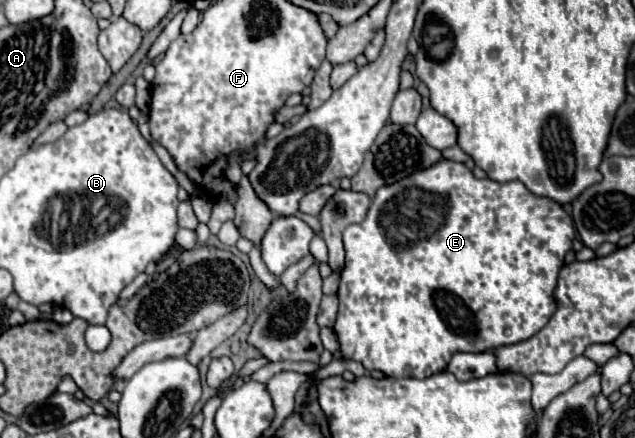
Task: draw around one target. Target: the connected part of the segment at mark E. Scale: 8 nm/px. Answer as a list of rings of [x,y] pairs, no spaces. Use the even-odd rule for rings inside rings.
[[[440,159],[430,169],[420,169],[418,173],[412,173],[410,177],[396,181],[394,185],[384,185],[374,195],[366,219],[358,225],[350,225],[344,231],[346,265],[340,277],[340,289],[338,289],[340,309],[338,309],[338,317],[334,325],[334,333],[338,337],[344,359],[360,361],[368,371],[382,371],[388,377],[426,379],[446,369],[454,351],[478,353],[478,351],[498,349],[502,345],[512,345],[512,343],[530,339],[536,331],[540,331],[548,323],[548,319],[556,311],[552,291],[556,287],[556,279],[564,263],[564,255],[572,249],[572,239],[574,239],[572,219],[562,209],[562,205],[558,205],[554,199],[534,195],[520,181],[498,183],[488,177],[476,179],[474,173],[464,163],[458,163],[458,161]],[[506,327],[510,327],[510,335],[504,333]]]

